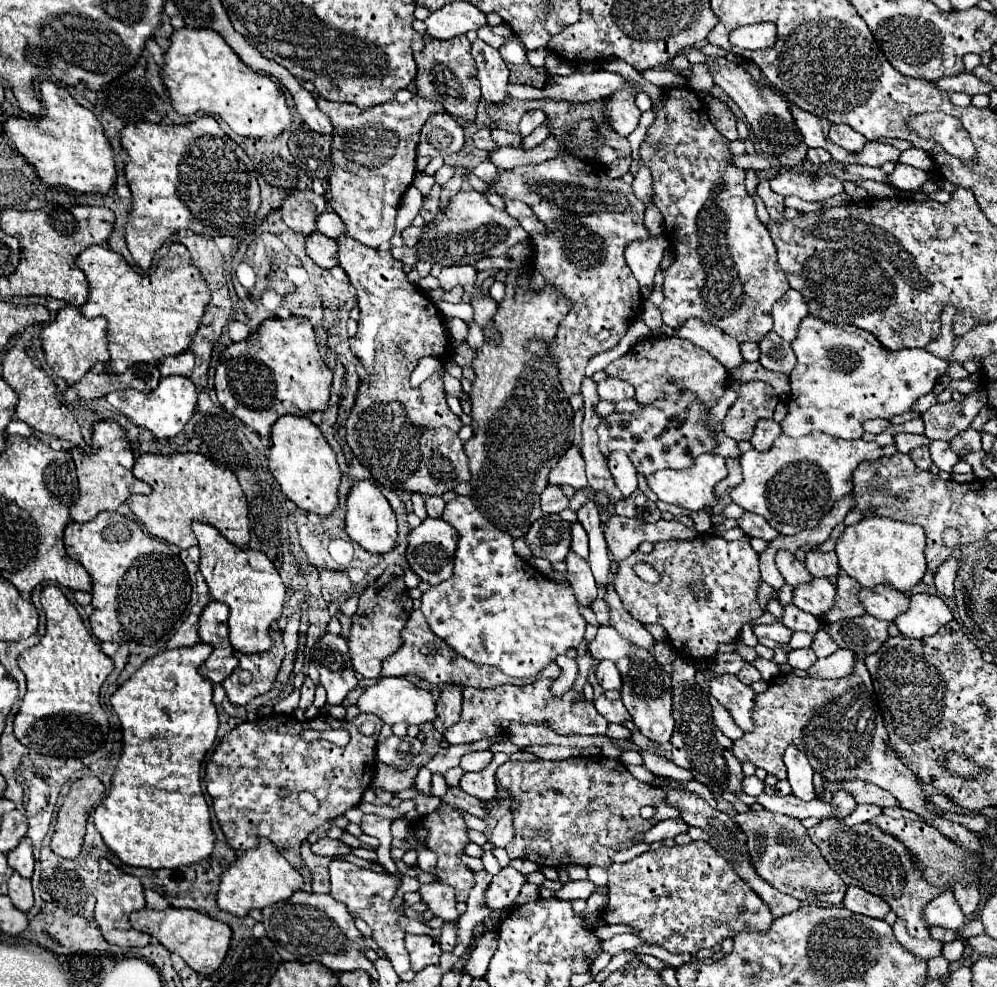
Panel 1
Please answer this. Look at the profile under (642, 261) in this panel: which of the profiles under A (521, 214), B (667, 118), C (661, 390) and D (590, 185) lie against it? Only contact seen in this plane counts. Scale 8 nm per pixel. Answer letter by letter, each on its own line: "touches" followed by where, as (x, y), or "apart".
A: apart
B: touches (667, 240)
C: apart
D: touches (627, 263)

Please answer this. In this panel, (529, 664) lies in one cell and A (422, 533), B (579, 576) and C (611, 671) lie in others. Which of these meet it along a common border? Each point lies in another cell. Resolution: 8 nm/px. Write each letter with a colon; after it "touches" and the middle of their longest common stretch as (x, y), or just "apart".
A: touches (453, 552)
B: touches (573, 592)
C: apart

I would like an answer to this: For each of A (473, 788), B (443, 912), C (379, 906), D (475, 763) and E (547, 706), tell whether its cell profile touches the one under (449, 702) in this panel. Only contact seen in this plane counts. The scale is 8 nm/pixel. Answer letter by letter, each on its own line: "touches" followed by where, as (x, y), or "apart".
A: apart
B: apart
C: apart
D: apart
E: touches (460, 711)

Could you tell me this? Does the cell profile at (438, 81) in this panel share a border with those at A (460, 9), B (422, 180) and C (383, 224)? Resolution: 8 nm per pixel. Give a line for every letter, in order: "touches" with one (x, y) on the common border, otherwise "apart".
A: touches (445, 39)
B: apart
C: touches (433, 101)

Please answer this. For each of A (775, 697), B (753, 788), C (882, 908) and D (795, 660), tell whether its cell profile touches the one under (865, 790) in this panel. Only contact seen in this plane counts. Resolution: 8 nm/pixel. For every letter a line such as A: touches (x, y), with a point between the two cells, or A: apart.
A: touches (869, 783)
B: apart
C: apart
D: apart

